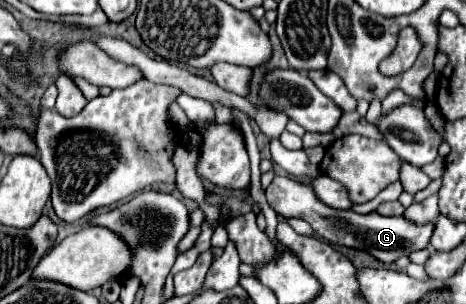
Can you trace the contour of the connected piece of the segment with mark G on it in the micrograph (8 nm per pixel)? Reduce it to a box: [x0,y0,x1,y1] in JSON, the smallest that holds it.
[266,175,434,265]

